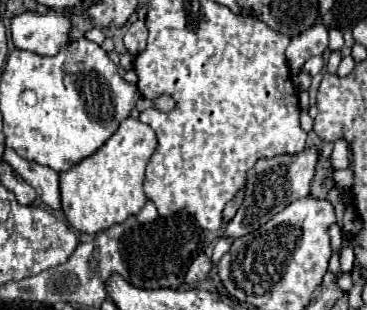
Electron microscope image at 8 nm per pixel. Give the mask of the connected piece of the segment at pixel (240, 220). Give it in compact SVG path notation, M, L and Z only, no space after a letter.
M305 147L301 153L295 155L275 155L269 159L267 157L259 159L247 171L243 205L237 209L235 217L227 223L225 235L231 239L237 239L239 235L247 235L247 231L251 233L259 229L263 223L267 223L267 219L283 211L283 207L287 207L291 199L301 199L303 195L309 195L317 161L319 161L319 153L315 147Z

